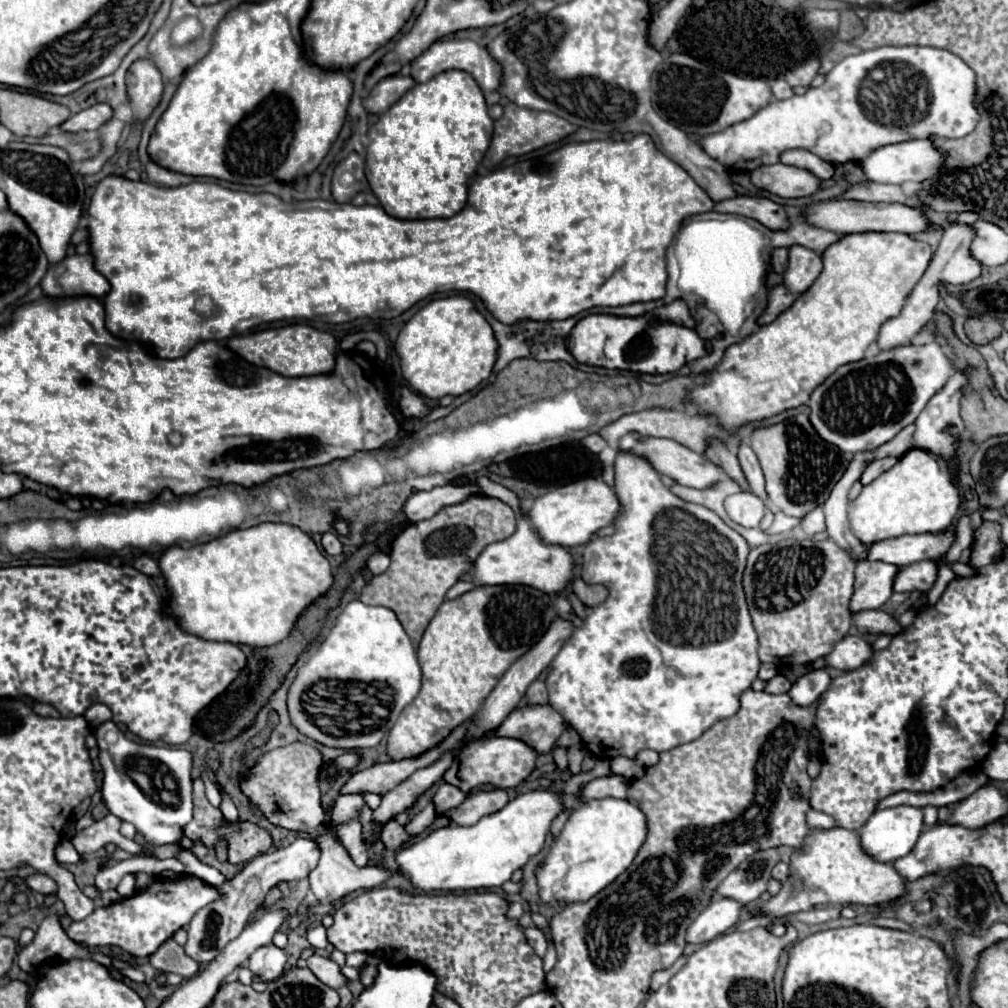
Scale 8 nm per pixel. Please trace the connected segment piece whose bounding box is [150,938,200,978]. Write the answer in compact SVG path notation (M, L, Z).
M172 938L166 940L166 944L162 944L162 946L158 948L158 952L154 952L154 954L150 956L150 964L152 964L158 972L164 972L164 974L176 972L176 974L180 974L180 976L184 976L184 978L192 978L192 976L196 976L198 970L200 970L200 964L194 962L194 960L190 960L190 958L184 954L184 950L182 950Z

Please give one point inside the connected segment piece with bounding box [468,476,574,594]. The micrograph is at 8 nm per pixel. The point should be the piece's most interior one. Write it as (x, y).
(522, 559)

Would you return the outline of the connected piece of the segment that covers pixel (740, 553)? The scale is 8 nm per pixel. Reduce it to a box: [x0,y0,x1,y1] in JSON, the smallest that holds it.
[546,452,758,760]

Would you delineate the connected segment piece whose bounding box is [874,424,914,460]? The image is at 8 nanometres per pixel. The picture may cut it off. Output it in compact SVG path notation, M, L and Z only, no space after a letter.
M914 424L906 426L894 440L890 440L890 444L884 444L882 448L878 448L876 454L874 454L874 460L886 458L886 456L902 456L902 454L906 454L906 450L910 448L912 436L914 436Z

